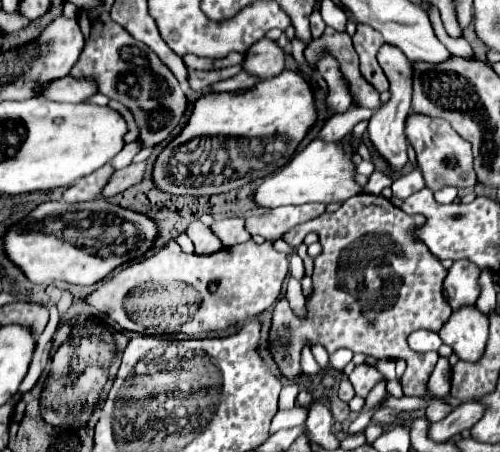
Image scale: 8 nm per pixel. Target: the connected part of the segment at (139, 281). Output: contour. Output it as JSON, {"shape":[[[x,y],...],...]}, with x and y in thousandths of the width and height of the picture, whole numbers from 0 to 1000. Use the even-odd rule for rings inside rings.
{"shape":[[[506,531],[470,540],[462,549],[442,549],[430,562],[418,566],[394,566],[394,562],[370,562],[354,535],[338,535],[326,544],[314,562],[302,571],[282,571],[262,580],[250,597],[234,602],[218,624],[202,628],[182,655],[174,655],[170,668],[202,668],[206,690],[226,699],[226,708],[262,735],[282,735],[282,739],[346,739],[362,735],[374,743],[390,743],[402,735],[430,735],[446,730],[462,717],[486,717],[494,704],[522,695],[538,677],[546,677],[562,650],[566,619],[578,602],[578,575],[566,558],[554,558],[542,535],[510,540]],[[294,624],[350,624],[350,628],[374,628],[362,637],[314,637],[306,628],[290,637]]]}

